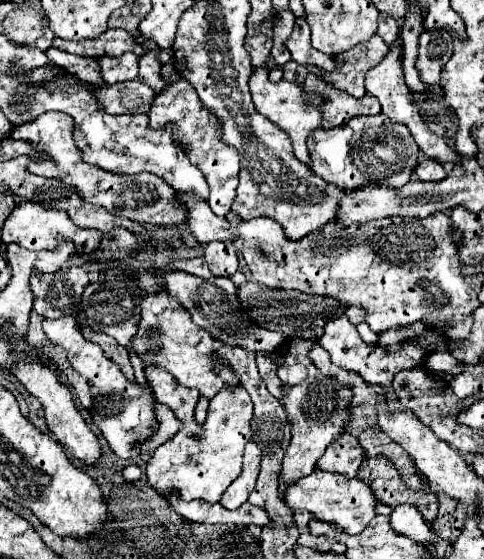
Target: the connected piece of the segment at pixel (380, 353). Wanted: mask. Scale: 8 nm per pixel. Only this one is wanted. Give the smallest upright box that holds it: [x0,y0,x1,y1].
[319,316,427,388]

